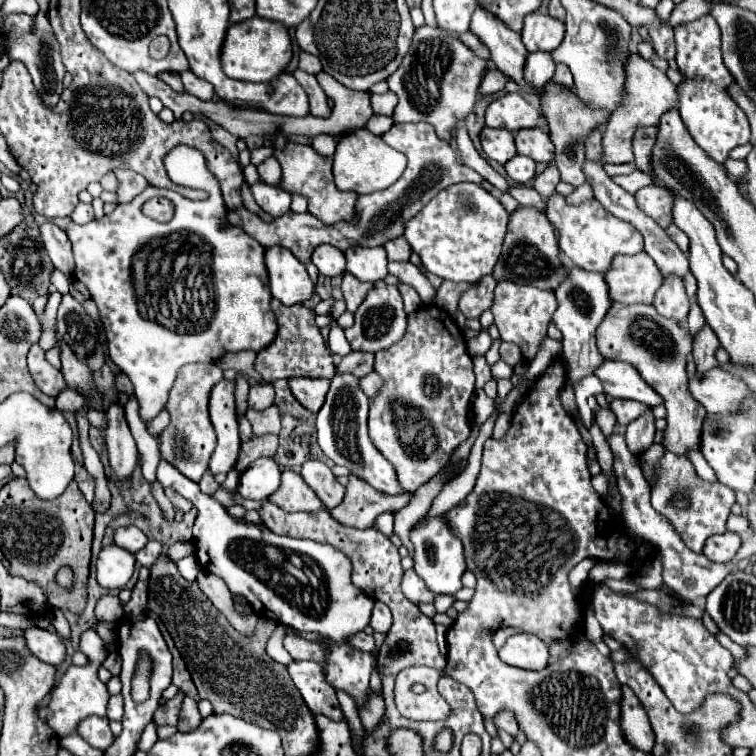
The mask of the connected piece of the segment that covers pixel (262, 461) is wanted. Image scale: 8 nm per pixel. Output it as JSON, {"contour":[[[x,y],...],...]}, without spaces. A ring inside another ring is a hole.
{"contour":[[[259,458],[239,478],[237,492],[249,500],[267,500],[281,484],[281,468],[273,458]]]}

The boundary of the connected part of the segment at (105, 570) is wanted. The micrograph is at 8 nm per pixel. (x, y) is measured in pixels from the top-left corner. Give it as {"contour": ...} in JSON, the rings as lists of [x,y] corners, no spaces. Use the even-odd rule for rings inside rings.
{"contour":[[[109,544],[97,558],[97,582],[109,590],[121,590],[129,582],[135,570],[135,556],[117,546]]]}

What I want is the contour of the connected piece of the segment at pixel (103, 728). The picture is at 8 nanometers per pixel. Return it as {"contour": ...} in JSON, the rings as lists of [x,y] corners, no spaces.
{"contour":[[[89,716],[89,718],[81,720],[77,726],[77,734],[91,748],[97,748],[97,750],[107,750],[115,740],[115,736],[109,730],[109,720],[99,718],[99,716]]]}

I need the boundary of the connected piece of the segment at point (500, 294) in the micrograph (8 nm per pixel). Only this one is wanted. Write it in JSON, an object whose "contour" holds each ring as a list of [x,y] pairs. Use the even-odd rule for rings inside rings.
{"contour":[[[499,282],[495,288],[495,304],[491,308],[494,323],[501,334],[501,340],[509,340],[521,348],[521,354],[527,362],[531,362],[541,342],[547,336],[547,324],[557,308],[555,294],[547,290],[539,290],[535,286],[521,286],[515,282]]]}

